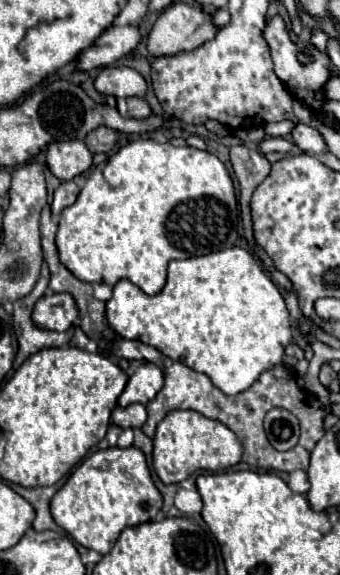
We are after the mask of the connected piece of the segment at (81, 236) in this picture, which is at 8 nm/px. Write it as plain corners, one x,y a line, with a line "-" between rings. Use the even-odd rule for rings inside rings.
140,138
134,142
128,142
126,146
122,146
114,156
110,156
104,164
96,166
84,188
78,194
78,200
64,208
64,212
60,214
60,222
58,222
58,234
56,234
56,246
58,246
58,256
60,262
82,282
100,282
100,284
108,284
114,286
118,280
128,278
132,284
136,284
142,292
146,294
158,294
164,288
166,282
166,266
170,260
174,258
192,258
192,256
204,256
210,252
218,252
224,248
232,248
236,242
236,228
238,228
238,204
236,204
236,194
234,194
234,184
232,178
226,170
226,166
210,152
204,150
196,150
190,146
172,146
170,142
156,142
152,138

